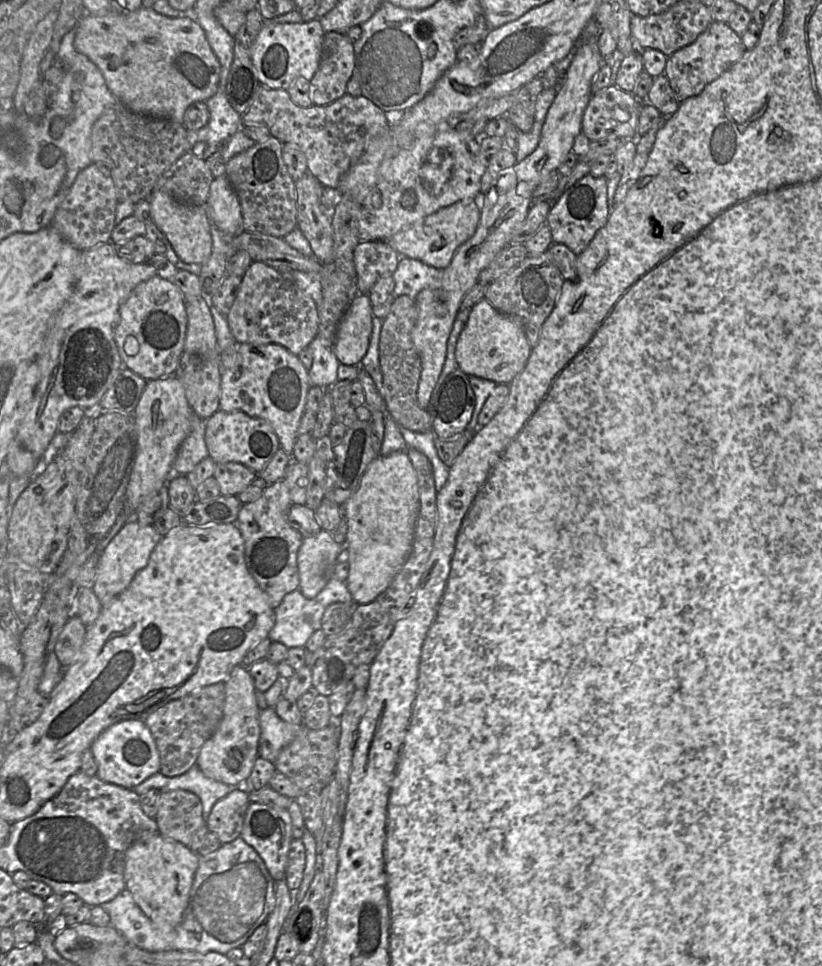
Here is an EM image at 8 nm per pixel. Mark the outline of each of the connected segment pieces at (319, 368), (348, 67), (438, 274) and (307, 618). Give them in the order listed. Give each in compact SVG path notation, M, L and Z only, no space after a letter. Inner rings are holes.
M317 334L308 348L313 357L311 368L308 370L309 384L330 389L338 380L337 372L340 362L329 344L321 335Z
M326 33L318 69L309 81L313 104L328 105L346 94L354 67L354 43L346 34Z
M400 256L397 269L392 274L395 282L393 292L383 304L372 307L373 316L384 319L398 296L408 295L415 299L421 290L441 280L443 270L418 259Z
M331 577L323 590L313 599L306 598L300 590L287 594L281 604L275 609L275 624L268 637L272 642L280 642L288 649L292 647L305 647L311 635L322 629L322 618L325 610L333 603L354 602L346 582Z

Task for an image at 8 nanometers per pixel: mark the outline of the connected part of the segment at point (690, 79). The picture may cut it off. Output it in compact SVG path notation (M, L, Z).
M712 21L696 40L668 56L664 75L679 103L698 95L708 84L741 59L746 48L728 23Z

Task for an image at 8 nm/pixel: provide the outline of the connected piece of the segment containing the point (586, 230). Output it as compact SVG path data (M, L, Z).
M587 174L568 188L552 206L547 224L552 234L552 243L566 245L577 256L582 253L608 221L611 213L607 199L607 179L605 176Z

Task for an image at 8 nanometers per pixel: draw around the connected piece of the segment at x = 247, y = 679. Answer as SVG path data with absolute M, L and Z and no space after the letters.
M236 665L224 681L225 700L221 721L215 732L202 745L196 765L203 774L213 780L229 785L242 785L250 775L259 757L259 711L253 678L248 667Z

